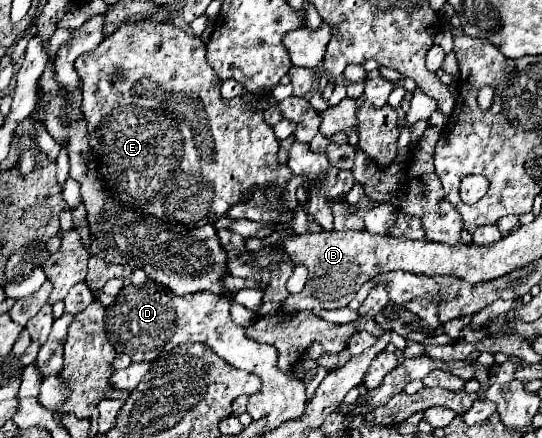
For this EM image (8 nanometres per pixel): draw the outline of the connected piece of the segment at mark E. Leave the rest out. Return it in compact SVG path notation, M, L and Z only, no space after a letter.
M154 19L144 21L126 21L120 25L112 35L108 35L92 53L80 55L76 61L76 71L82 79L82 113L88 127L90 147L96 153L96 161L102 163L102 177L106 179L106 187L112 191L112 197L116 197L120 203L128 203L136 213L158 217L168 223L180 223L186 227L200 227L206 223L214 223L216 219L224 217L230 207L244 201L246 193L252 193L256 187L268 187L268 185L280 185L284 187L286 181L292 177L292 171L284 165L280 165L278 171L278 139L274 137L274 129L264 121L264 115L258 111L250 111L244 103L244 99L224 99L220 95L220 77L206 61L206 47L200 41L200 37L194 37L186 31L182 31L176 25L170 23L158 23Z

